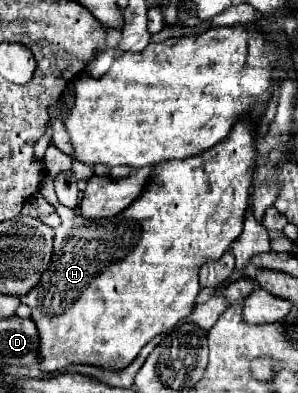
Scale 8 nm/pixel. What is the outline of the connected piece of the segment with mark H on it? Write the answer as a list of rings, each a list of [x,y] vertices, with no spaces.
[[[238,121],[234,133],[230,133],[226,141],[200,153],[196,159],[160,163],[144,193],[128,209],[116,217],[88,223],[78,223],[76,211],[58,203],[54,181],[48,175],[42,181],[40,193],[56,207],[62,225],[54,229],[50,267],[42,273],[38,285],[20,297],[20,301],[30,307],[30,319],[38,329],[40,371],[54,373],[78,363],[120,371],[134,361],[150,339],[162,331],[170,331],[178,321],[188,317],[194,311],[200,291],[200,267],[208,261],[218,261],[242,233],[254,163],[254,125]]]

